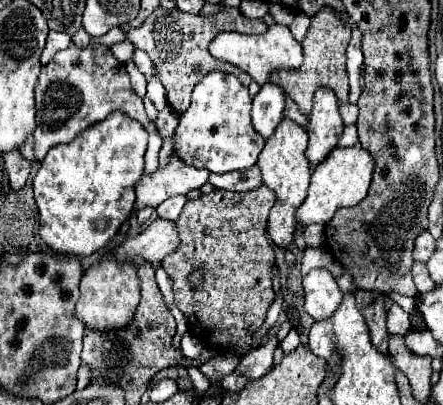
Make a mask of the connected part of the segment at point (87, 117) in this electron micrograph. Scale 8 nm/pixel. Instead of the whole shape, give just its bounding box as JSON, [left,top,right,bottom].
[33,44,163,170]

